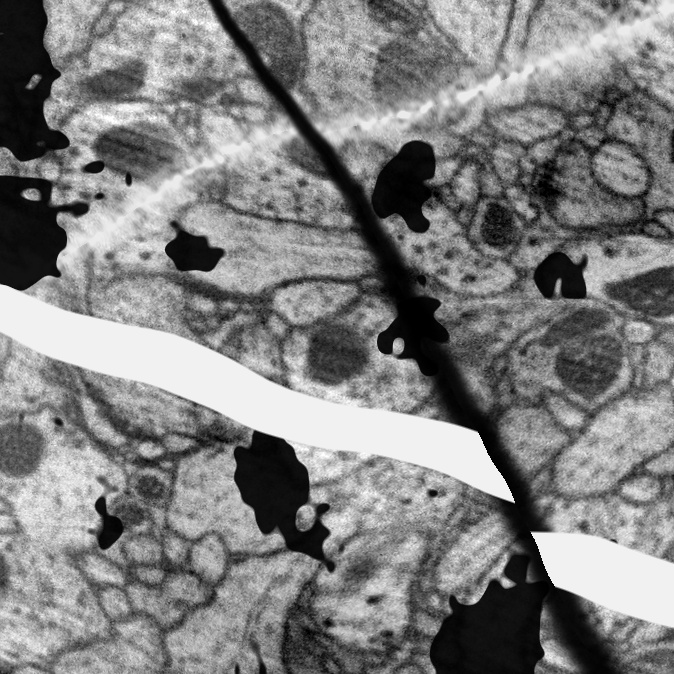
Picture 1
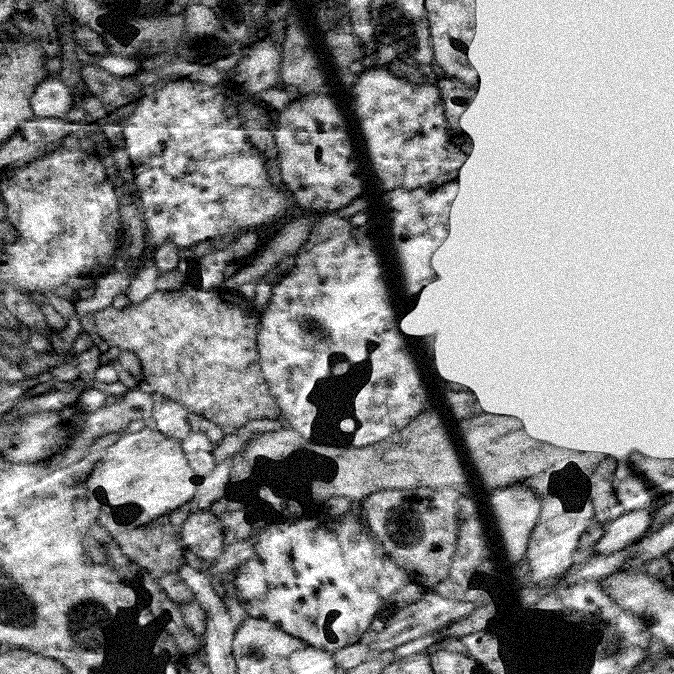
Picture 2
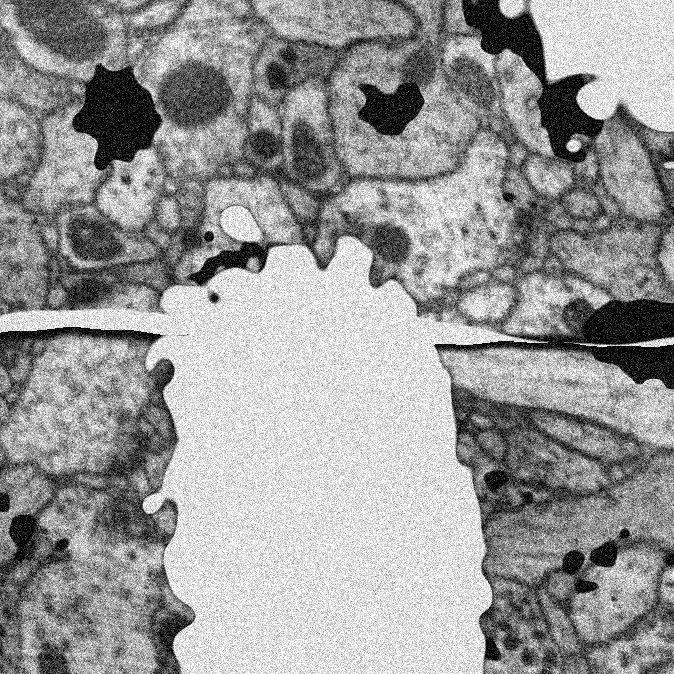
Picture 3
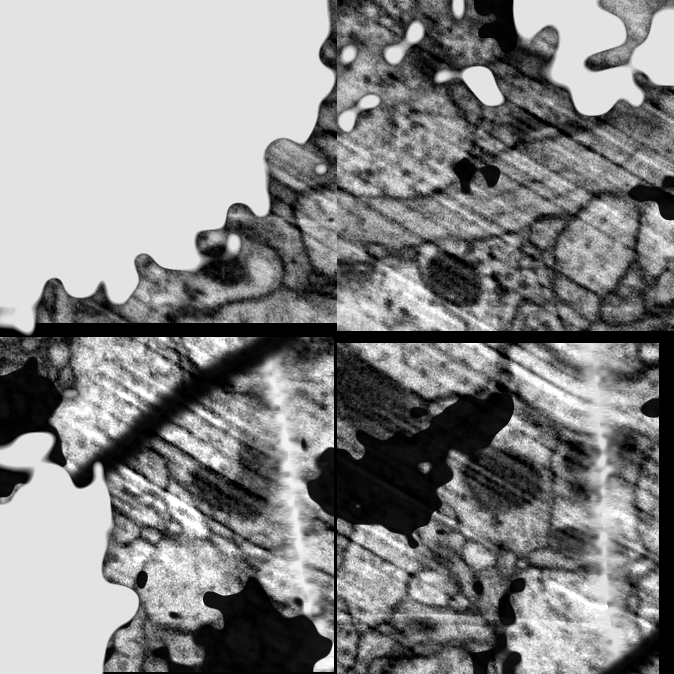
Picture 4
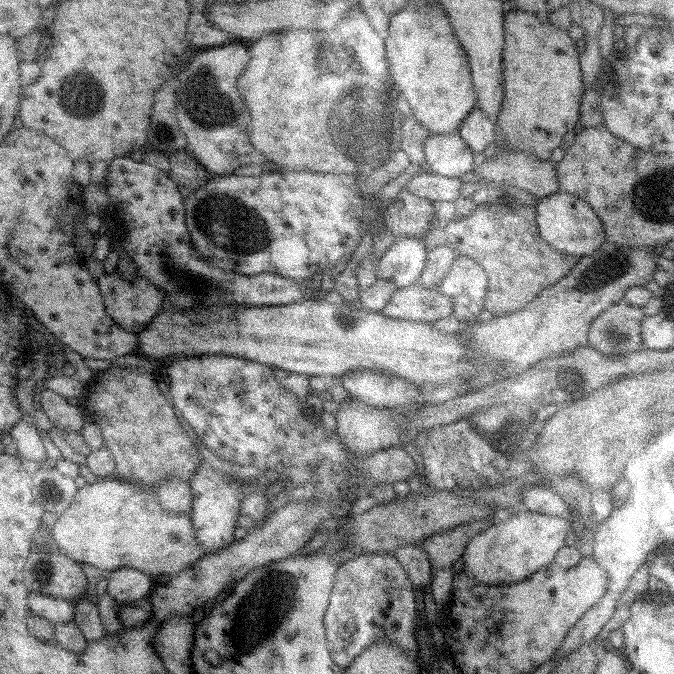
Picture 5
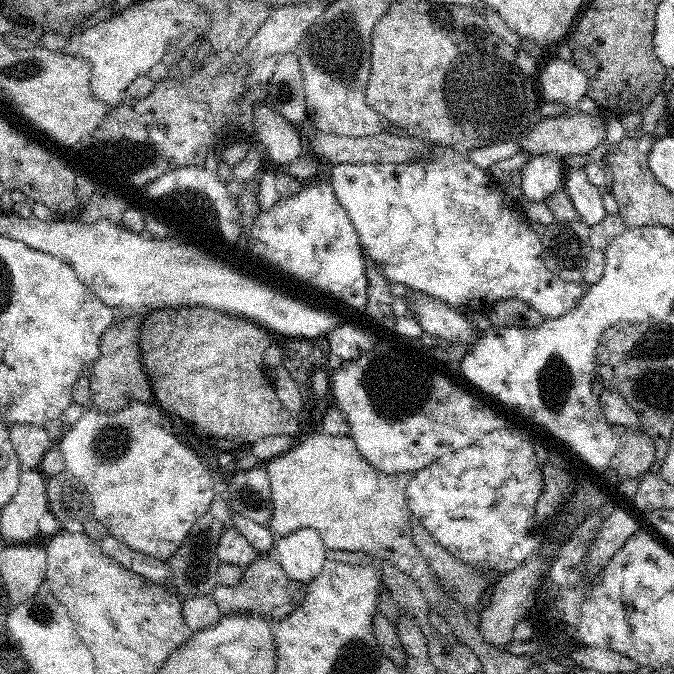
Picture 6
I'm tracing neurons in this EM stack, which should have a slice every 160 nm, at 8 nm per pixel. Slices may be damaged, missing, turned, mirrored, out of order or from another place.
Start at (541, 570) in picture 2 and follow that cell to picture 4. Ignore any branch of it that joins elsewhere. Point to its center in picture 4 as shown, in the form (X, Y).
(667, 226)

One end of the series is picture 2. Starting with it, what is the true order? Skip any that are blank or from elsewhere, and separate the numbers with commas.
2, 4, 3, 5, 1, 6

